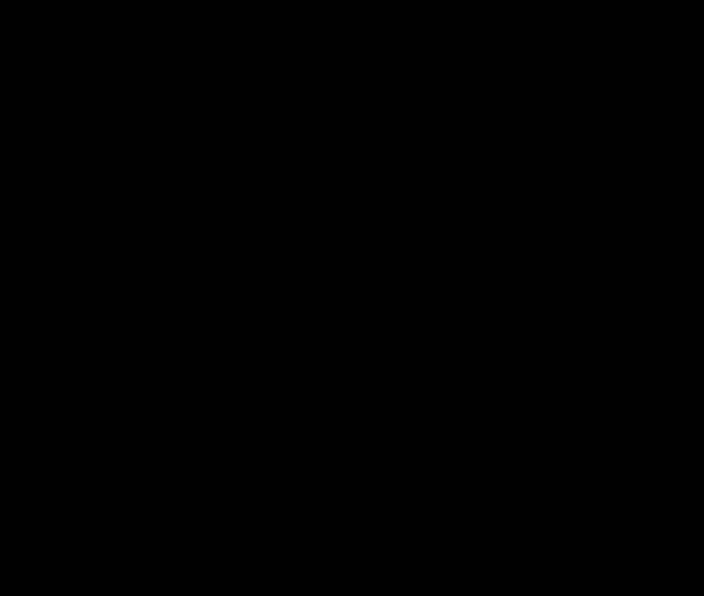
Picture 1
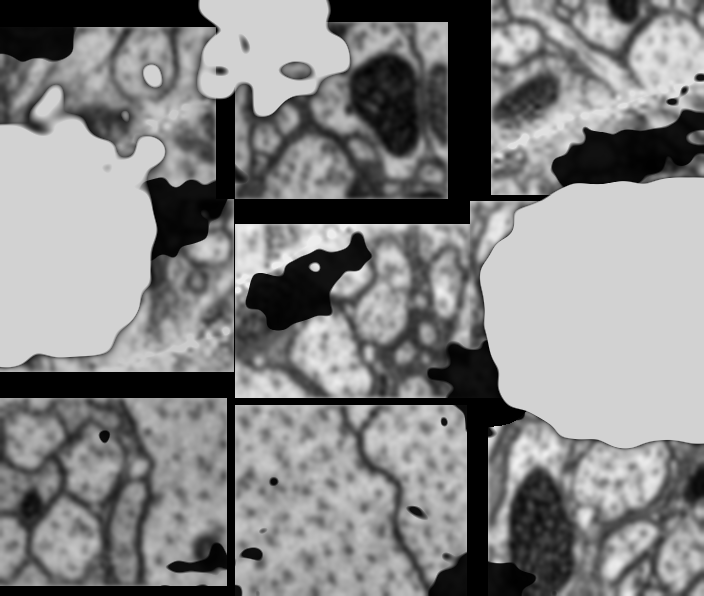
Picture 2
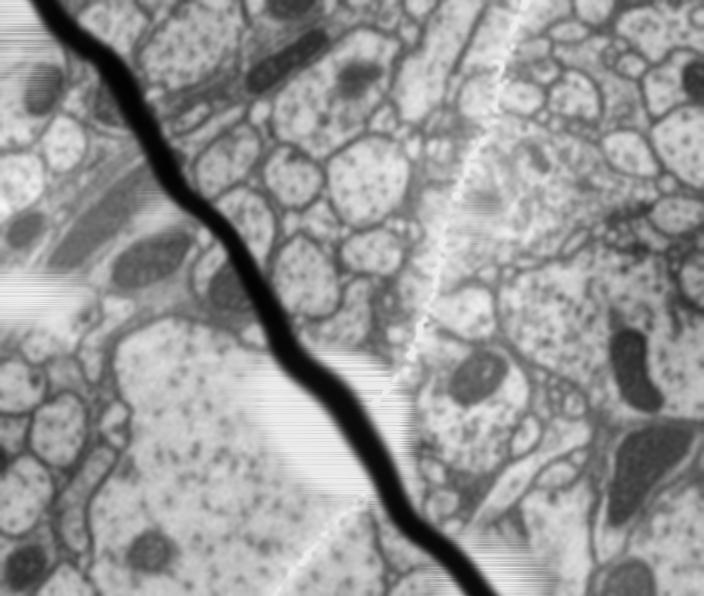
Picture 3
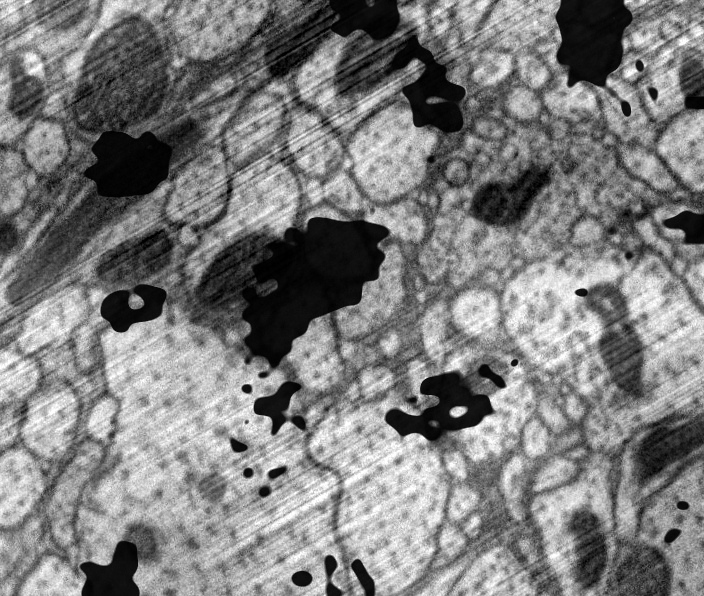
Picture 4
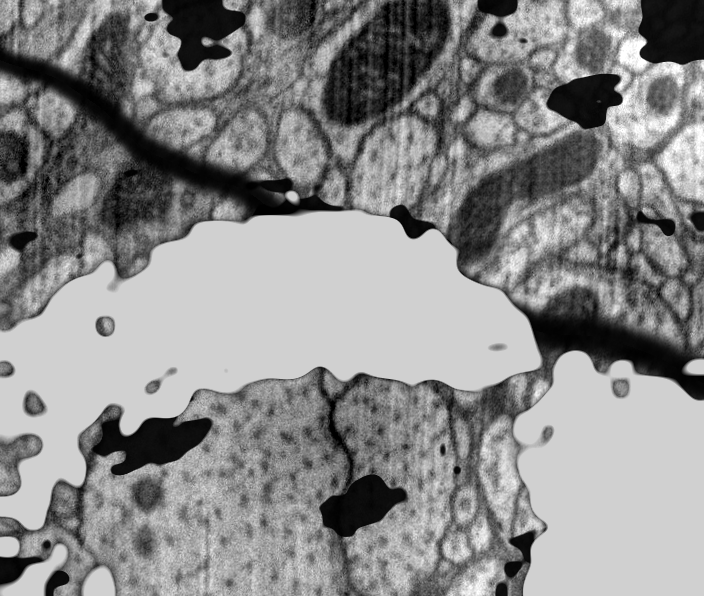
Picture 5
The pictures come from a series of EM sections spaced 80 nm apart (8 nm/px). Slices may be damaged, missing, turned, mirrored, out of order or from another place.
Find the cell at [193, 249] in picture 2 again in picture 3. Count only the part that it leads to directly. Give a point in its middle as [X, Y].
[524, 97]

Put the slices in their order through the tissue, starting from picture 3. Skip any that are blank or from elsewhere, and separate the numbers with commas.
3, 4, 2, 5

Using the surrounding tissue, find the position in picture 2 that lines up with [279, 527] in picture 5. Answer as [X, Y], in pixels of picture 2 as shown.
[342, 564]

